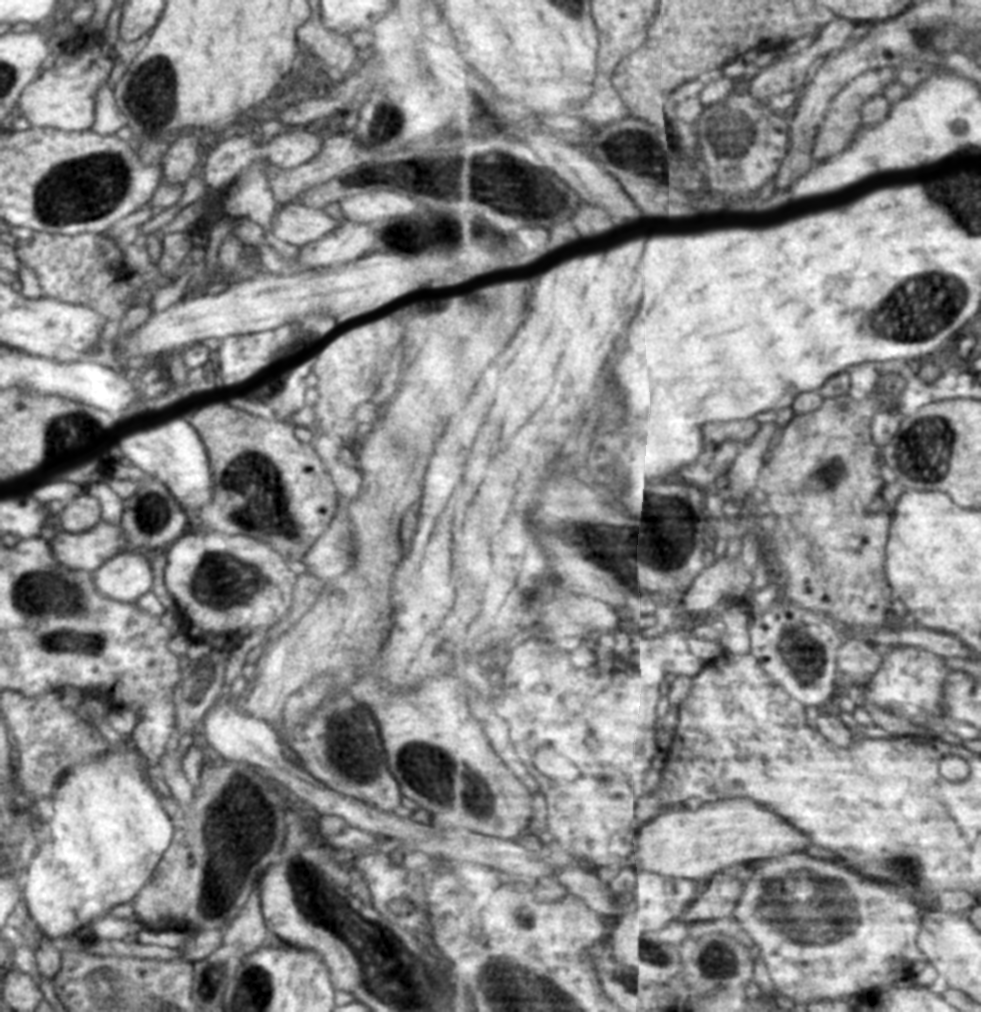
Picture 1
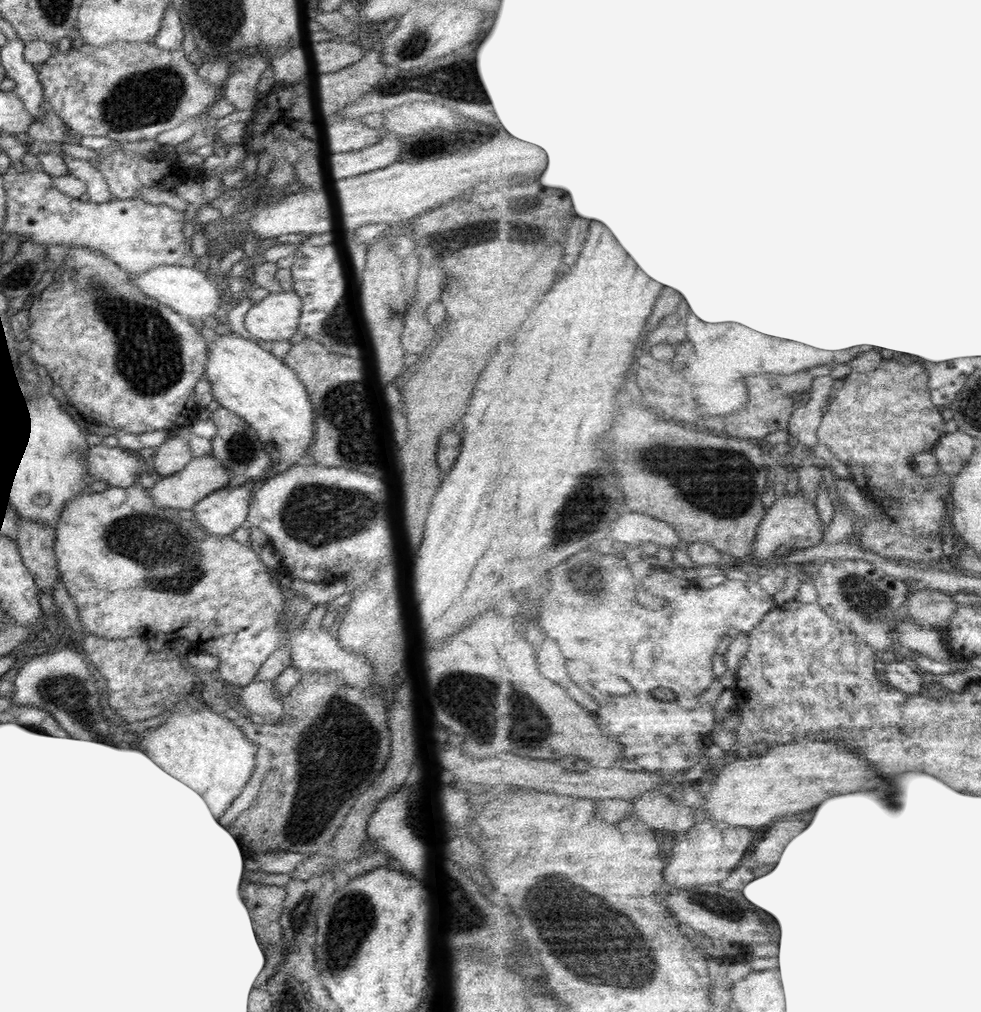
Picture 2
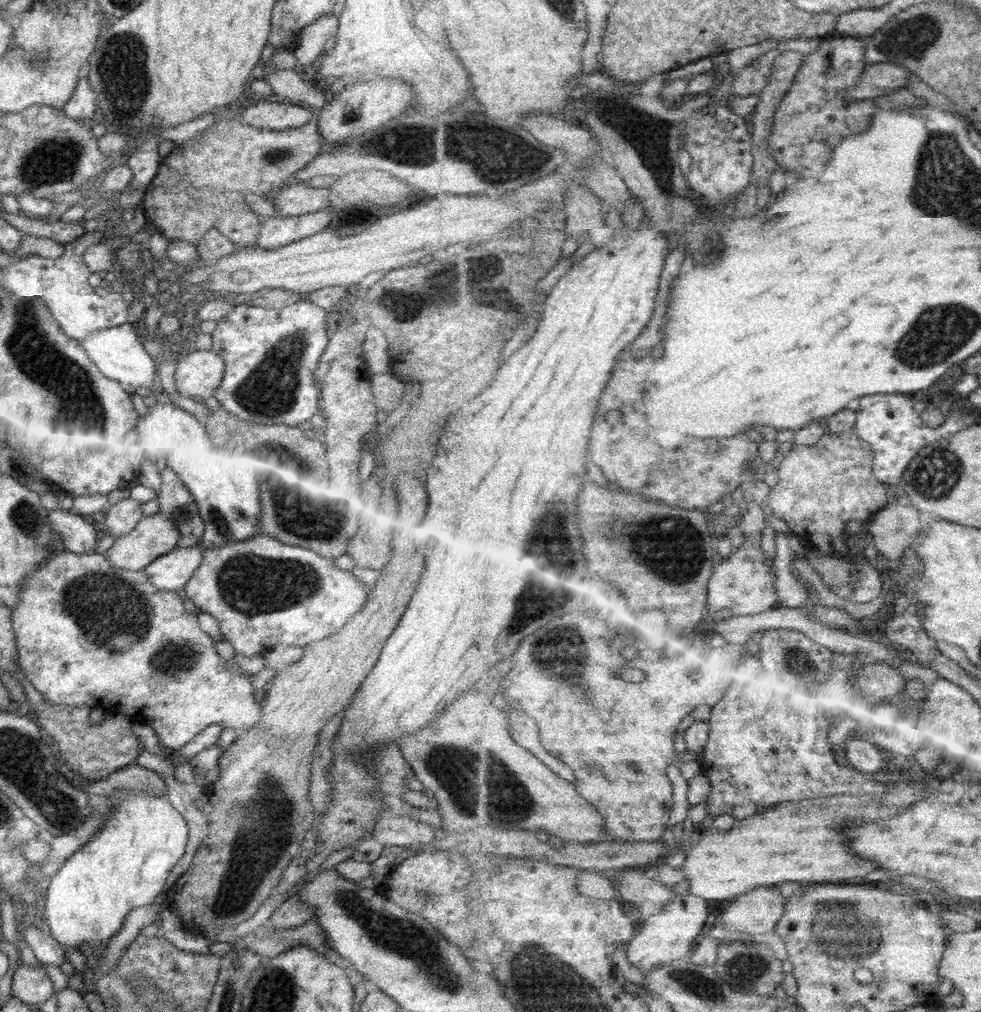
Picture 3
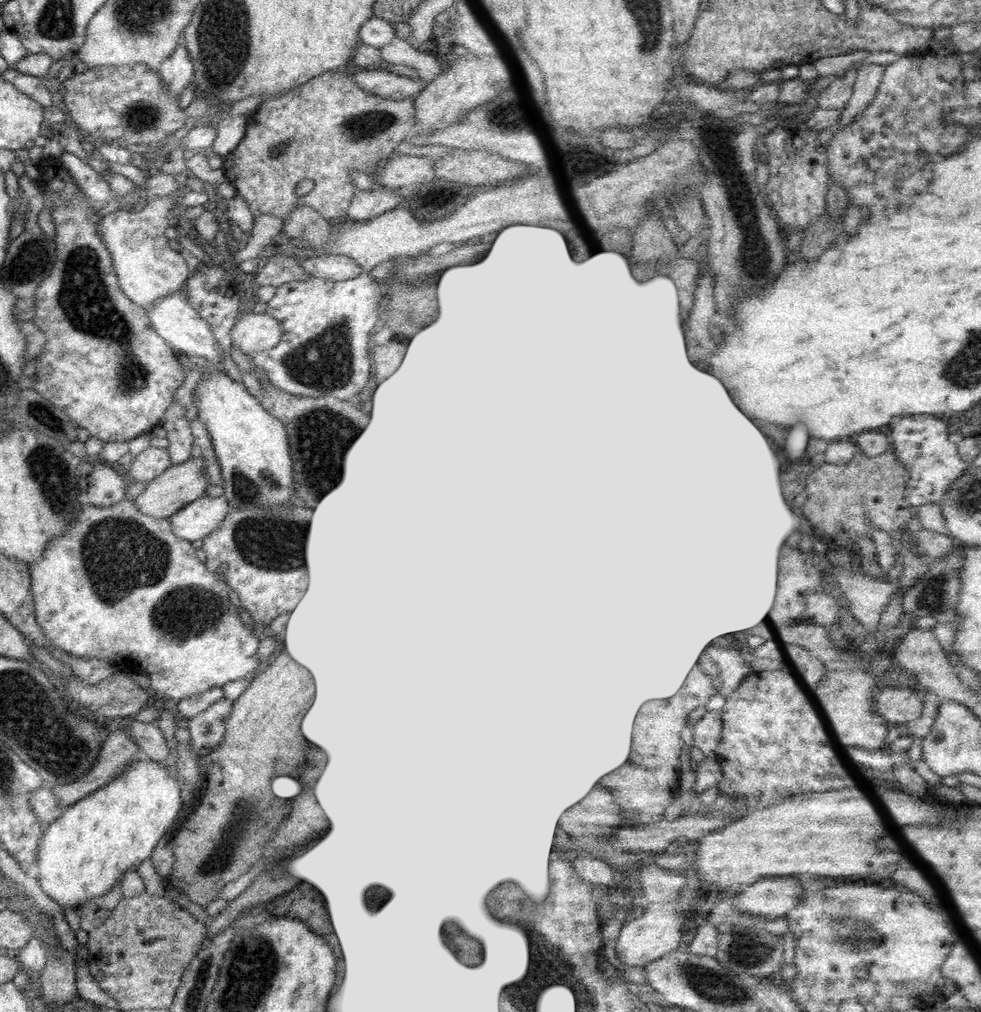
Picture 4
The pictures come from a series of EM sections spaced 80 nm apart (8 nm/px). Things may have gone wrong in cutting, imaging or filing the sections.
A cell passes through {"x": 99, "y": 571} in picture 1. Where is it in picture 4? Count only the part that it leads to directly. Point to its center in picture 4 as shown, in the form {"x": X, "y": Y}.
{"x": 201, "y": 518}

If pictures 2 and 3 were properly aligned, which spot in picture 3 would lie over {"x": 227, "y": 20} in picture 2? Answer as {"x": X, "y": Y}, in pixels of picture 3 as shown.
{"x": 135, "y": 83}

